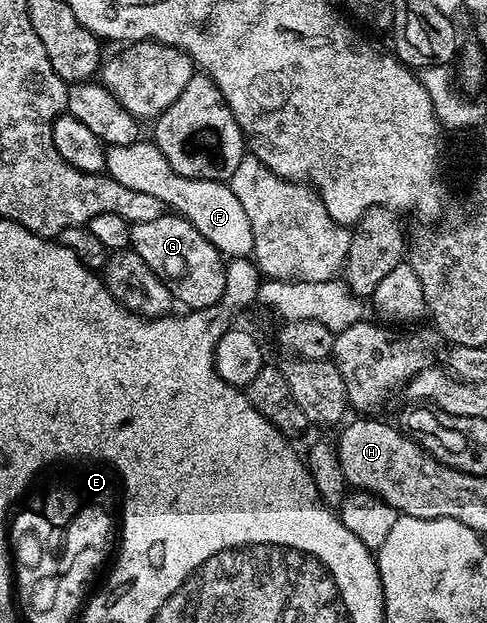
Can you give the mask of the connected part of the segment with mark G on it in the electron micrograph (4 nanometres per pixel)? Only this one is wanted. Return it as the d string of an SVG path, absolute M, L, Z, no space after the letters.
M164 213L144 223L132 223L130 250L136 251L141 261L153 269L156 277L166 283L172 296L184 303L184 308L215 307L226 292L229 271L223 268L224 256L180 215Z

